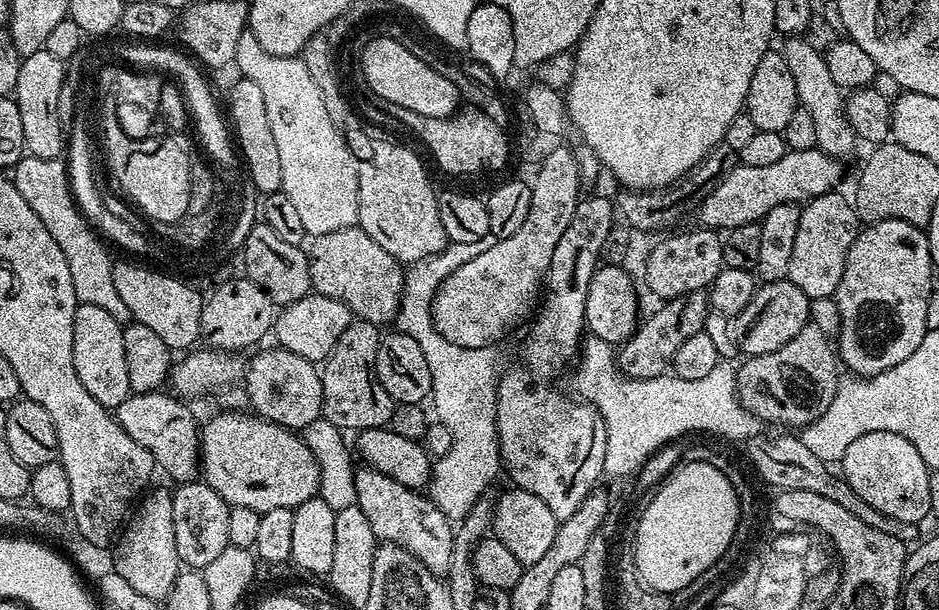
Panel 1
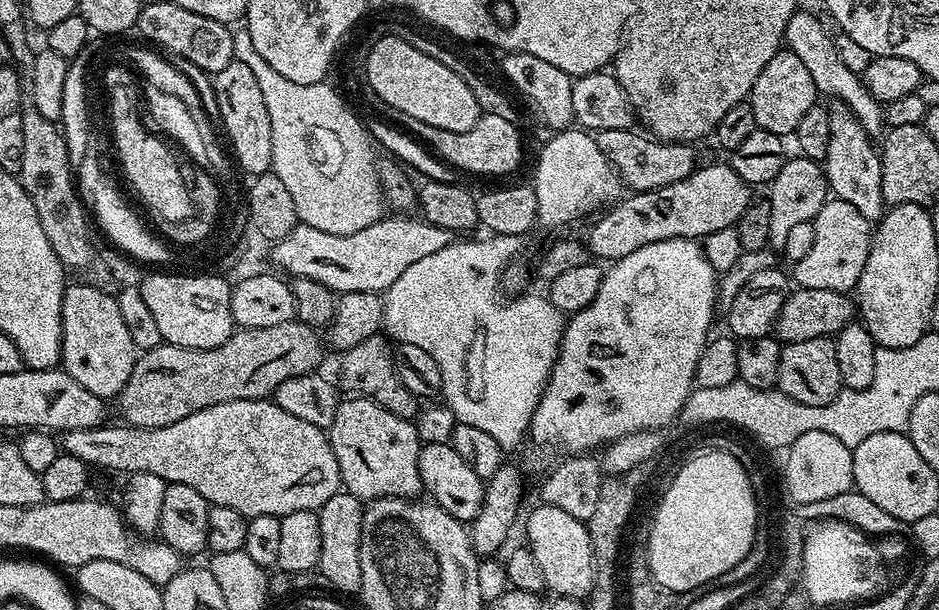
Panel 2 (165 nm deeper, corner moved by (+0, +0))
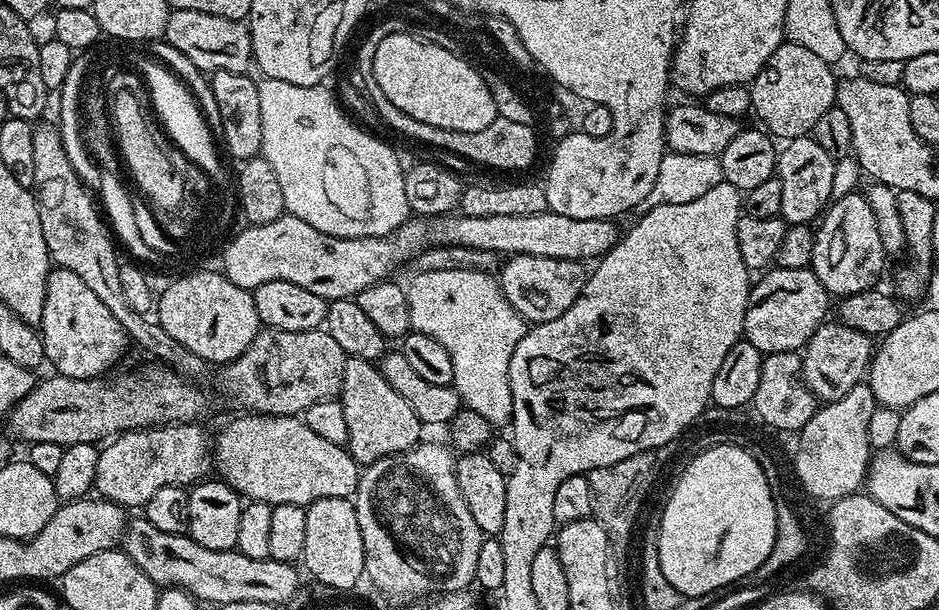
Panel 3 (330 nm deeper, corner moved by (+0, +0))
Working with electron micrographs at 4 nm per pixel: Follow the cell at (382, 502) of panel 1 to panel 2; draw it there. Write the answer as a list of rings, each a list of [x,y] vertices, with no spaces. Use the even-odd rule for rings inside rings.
[[[352,394],[339,401],[333,424],[326,431],[330,446],[334,450],[334,458],[338,458],[338,470],[343,491],[354,494],[362,502],[380,500],[383,496],[416,498],[424,492],[424,484],[420,481],[420,467],[418,466],[422,445],[413,421],[398,418],[398,414],[390,414],[390,410],[378,406],[378,402],[368,400],[365,396]]]

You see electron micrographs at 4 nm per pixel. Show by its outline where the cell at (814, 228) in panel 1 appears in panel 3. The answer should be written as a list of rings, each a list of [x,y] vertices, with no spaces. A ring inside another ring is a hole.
[[[848,192],[845,196],[839,196],[829,203],[819,217],[820,229],[814,233],[810,267],[829,294],[843,298],[875,289],[876,279],[884,272],[886,257],[882,250],[882,238],[878,238],[874,210],[870,210],[867,195]]]

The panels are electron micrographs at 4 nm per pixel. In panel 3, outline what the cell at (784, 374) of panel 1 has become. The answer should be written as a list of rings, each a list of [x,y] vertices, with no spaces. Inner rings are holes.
[[[825,322],[814,330],[802,349],[800,378],[817,401],[837,400],[850,394],[850,390],[865,379],[873,355],[873,337],[839,322]]]

